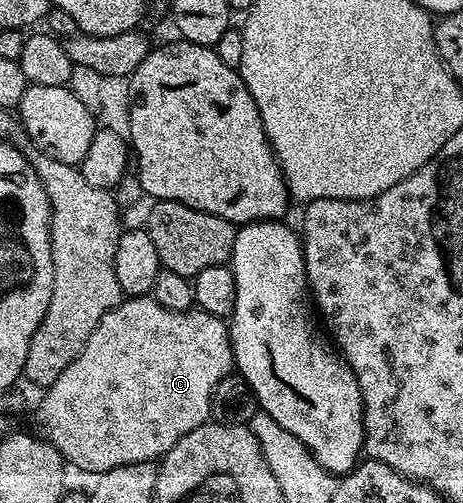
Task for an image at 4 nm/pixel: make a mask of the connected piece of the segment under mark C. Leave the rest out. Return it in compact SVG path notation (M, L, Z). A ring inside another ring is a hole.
M150 297L124 298L122 303L109 309L109 313L105 313L105 317L101 317L101 321L97 321L97 329L93 329L89 341L85 341L85 349L81 349L81 353L61 373L61 377L57 377L57 381L53 381L53 385L42 392L43 400L39 403L40 429L38 428L38 430L41 432L42 438L54 445L61 453L64 464L71 466L72 463L79 471L92 471L92 476L95 477L121 465L150 463L166 455L169 449L173 449L173 445L177 445L177 441L181 441L181 437L185 437L185 433L193 433L193 429L208 422L213 389L217 389L217 381L221 381L221 377L232 374L234 361L229 327L224 320L198 309L170 311L157 305L157 301Z

